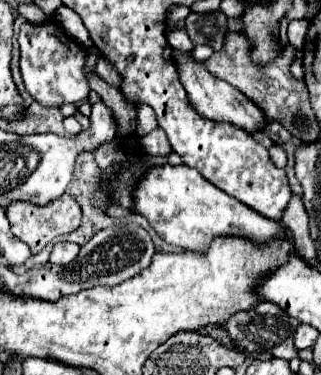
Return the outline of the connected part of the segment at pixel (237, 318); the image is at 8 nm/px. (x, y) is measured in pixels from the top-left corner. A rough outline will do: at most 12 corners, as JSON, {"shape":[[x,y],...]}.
{"shape":[[260,301],[222,325],[244,353],[294,359],[300,321]]}

